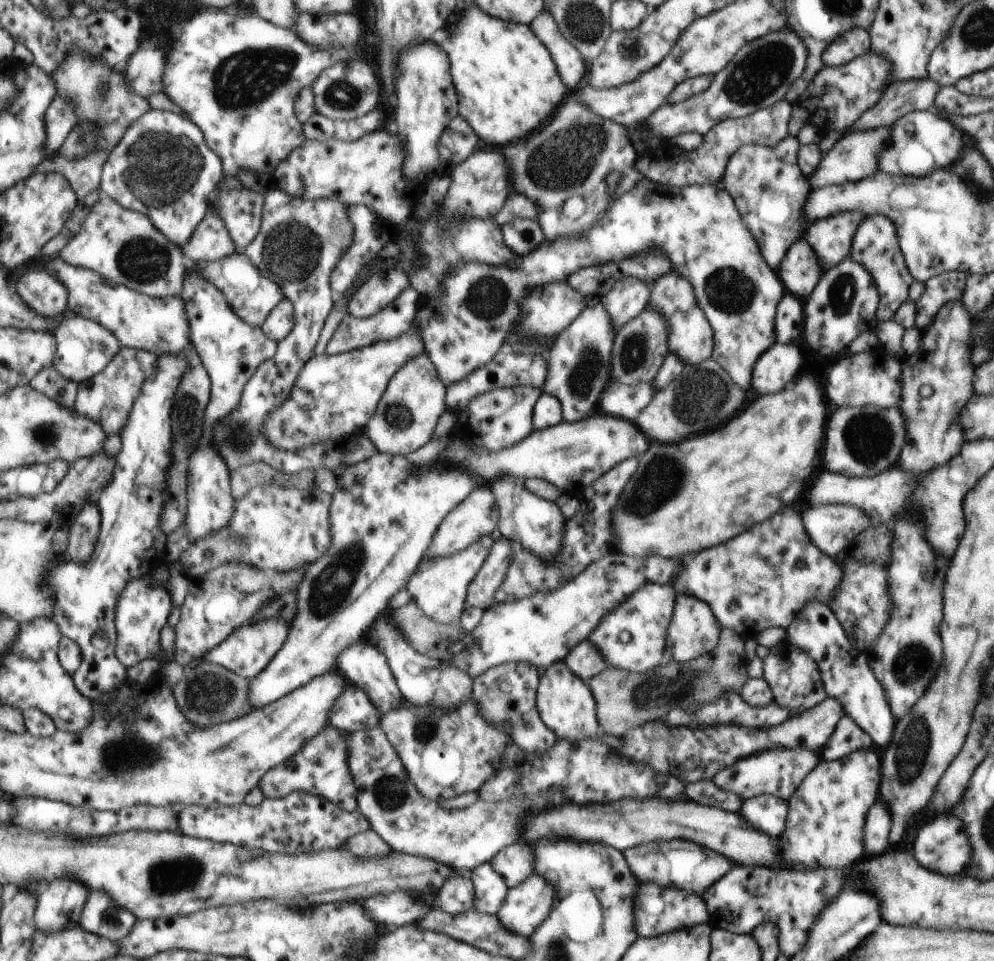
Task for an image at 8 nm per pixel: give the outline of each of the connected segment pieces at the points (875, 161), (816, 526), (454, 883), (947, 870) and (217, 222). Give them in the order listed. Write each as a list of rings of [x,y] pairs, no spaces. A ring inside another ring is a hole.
[[[886,126],[864,131],[853,129],[841,135],[839,140],[836,140],[835,144],[822,156],[815,172],[806,178],[811,190],[827,185],[854,183],[861,181],[862,178],[873,177],[876,171],[879,172],[879,156],[890,144],[891,138],[892,128]]]
[[[847,505],[809,506],[802,519],[811,542],[831,558],[871,525],[862,510]]]
[[[459,874],[448,877],[442,888],[435,894],[431,908],[450,915],[465,913],[474,906],[474,887],[467,877]]]
[[[953,813],[945,815],[935,815],[927,818],[913,840],[913,854],[927,866],[929,870],[939,870],[939,874],[959,874],[969,862],[971,862],[971,846],[967,842],[967,834],[963,830],[961,820]]]
[[[211,208],[184,247],[185,258],[191,264],[218,261],[239,252],[224,218]]]

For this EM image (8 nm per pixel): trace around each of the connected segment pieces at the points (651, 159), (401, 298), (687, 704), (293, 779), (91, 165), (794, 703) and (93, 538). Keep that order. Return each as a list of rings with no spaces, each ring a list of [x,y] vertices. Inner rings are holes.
[[[783,98],[774,105],[757,109],[747,116],[719,121],[709,132],[702,135],[705,140],[698,146],[699,149],[689,152],[676,148],[671,142],[661,142],[638,156],[634,164],[635,170],[645,178],[663,186],[675,188],[704,184],[718,186],[729,157],[741,145],[770,147],[788,136],[787,125],[790,112],[790,104]]]
[[[408,286],[394,298],[391,304],[388,304],[376,315],[360,319],[347,312],[328,342],[325,352],[328,355],[348,353],[352,350],[362,349],[410,332],[420,303],[418,292],[415,292],[413,287]]]
[[[721,628],[715,648],[710,653],[699,655],[687,662],[675,662],[665,654],[655,668],[644,673],[605,667],[588,682],[597,704],[601,732],[621,738],[631,729],[637,729],[648,722],[663,722],[667,712],[675,706],[684,711],[696,711],[701,705],[713,703],[724,693],[739,695],[748,679],[744,641],[745,638],[734,630]],[[662,704],[669,706],[659,706]]]
[[[329,725],[303,745],[295,754],[292,766],[285,763],[274,766],[260,782],[267,799],[289,797],[295,791],[322,796],[343,810],[355,812],[358,808],[358,791],[348,763],[348,746],[345,734]]]
[[[99,149],[85,158],[74,161],[57,154],[55,164],[57,164],[57,170],[61,170],[63,174],[67,174],[67,178],[71,178],[71,184],[78,198],[81,199],[100,188],[102,172],[111,153],[111,149]]]
[[[783,640],[777,646],[770,648],[770,653],[762,660],[762,664],[763,679],[768,682],[772,700],[775,705],[787,709],[788,716],[797,716],[803,711],[813,708],[827,697],[815,662],[787,640]]]
[[[93,501],[80,511],[79,518],[71,525],[71,546],[67,549],[69,560],[80,565],[91,562],[101,534],[101,518],[102,511]]]

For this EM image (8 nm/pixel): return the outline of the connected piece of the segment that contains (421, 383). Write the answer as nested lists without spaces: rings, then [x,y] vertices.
[[[425,352],[401,365],[379,401],[377,412],[368,422],[365,434],[374,442],[379,453],[405,456],[427,444],[435,422],[445,410],[446,390],[438,377],[437,368]]]

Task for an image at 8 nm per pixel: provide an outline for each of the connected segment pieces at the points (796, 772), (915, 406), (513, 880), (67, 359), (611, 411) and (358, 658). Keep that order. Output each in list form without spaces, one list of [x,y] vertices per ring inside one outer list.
[[[769,747],[743,757],[731,766],[725,766],[724,769],[715,773],[710,781],[717,788],[735,793],[741,799],[748,799],[760,794],[770,794],[787,800],[818,761],[819,758],[815,752],[809,749]]]
[[[949,301],[939,310],[937,318],[939,322],[935,320],[931,330],[923,330],[919,350],[901,364],[903,366],[903,406],[898,405],[897,408],[903,414],[906,440],[897,464],[901,464],[901,468],[911,474],[913,470],[915,474],[923,474],[935,466],[943,466],[961,450],[964,440],[959,412],[963,410],[963,406],[973,394],[971,380],[974,370],[971,364],[971,350],[969,350],[969,315],[961,302]]]
[[[514,842],[498,853],[495,853],[488,862],[491,868],[503,879],[508,889],[521,885],[533,868],[533,852],[523,842]]]
[[[69,308],[65,312],[62,324],[53,332],[58,340],[58,353],[55,355],[53,366],[66,379],[81,384],[102,373],[118,356],[123,346],[116,334],[101,323],[75,315]]]
[[[610,380],[604,387],[603,394],[599,396],[596,411],[633,422],[641,410],[651,402],[654,394],[654,386],[648,382],[629,386]]]
[[[366,640],[357,641],[349,649],[344,650],[338,658],[336,670],[341,671],[350,684],[362,687],[364,691],[367,691],[374,705],[380,710],[382,718],[404,703],[402,694],[398,689],[398,683],[383,652],[379,652],[375,646],[371,646]]]

